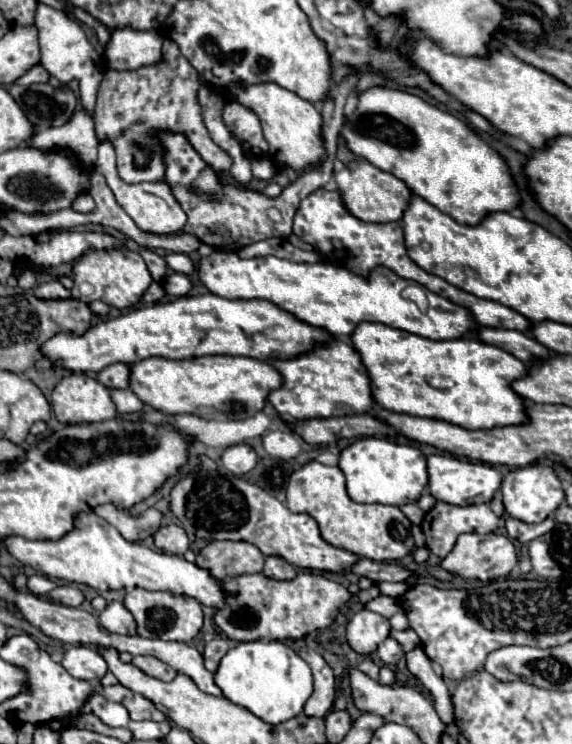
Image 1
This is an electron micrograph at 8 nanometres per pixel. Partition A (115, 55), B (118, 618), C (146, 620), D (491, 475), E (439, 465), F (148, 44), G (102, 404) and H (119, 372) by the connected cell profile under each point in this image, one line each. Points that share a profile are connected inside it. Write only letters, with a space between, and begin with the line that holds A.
A F
B
C
D E
G
H

